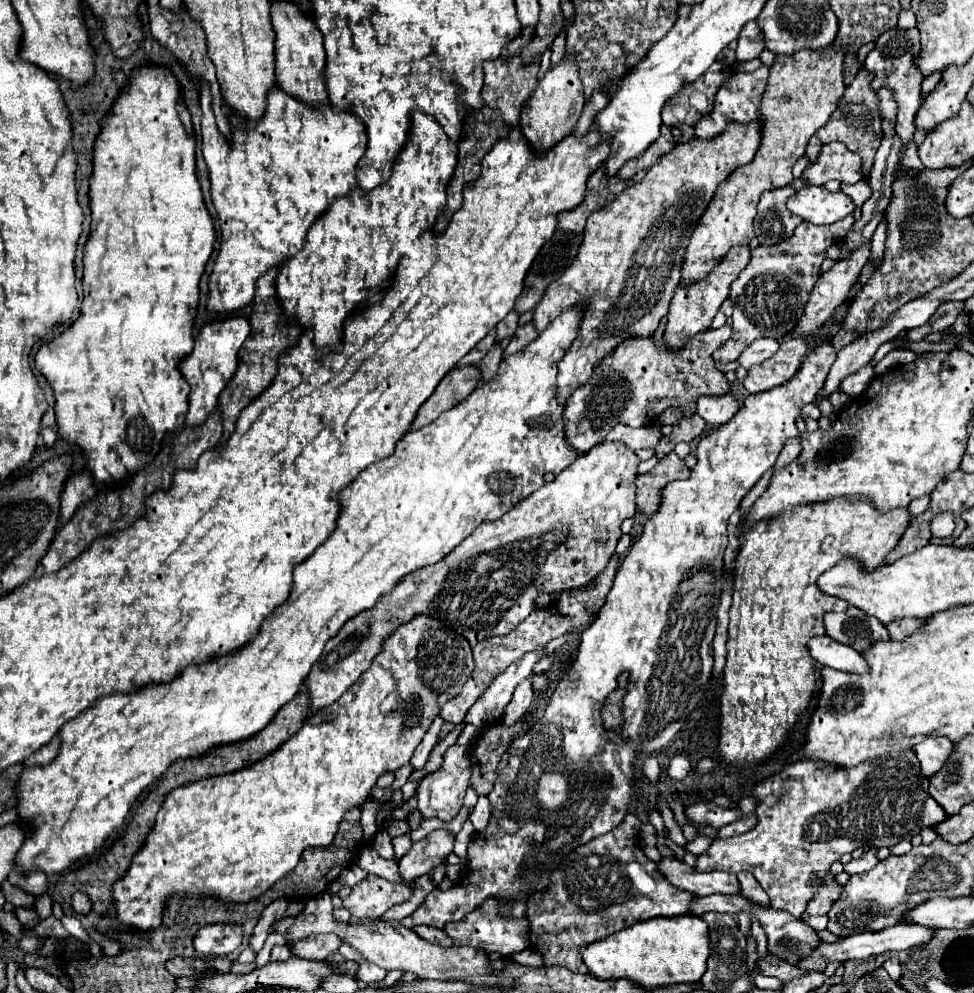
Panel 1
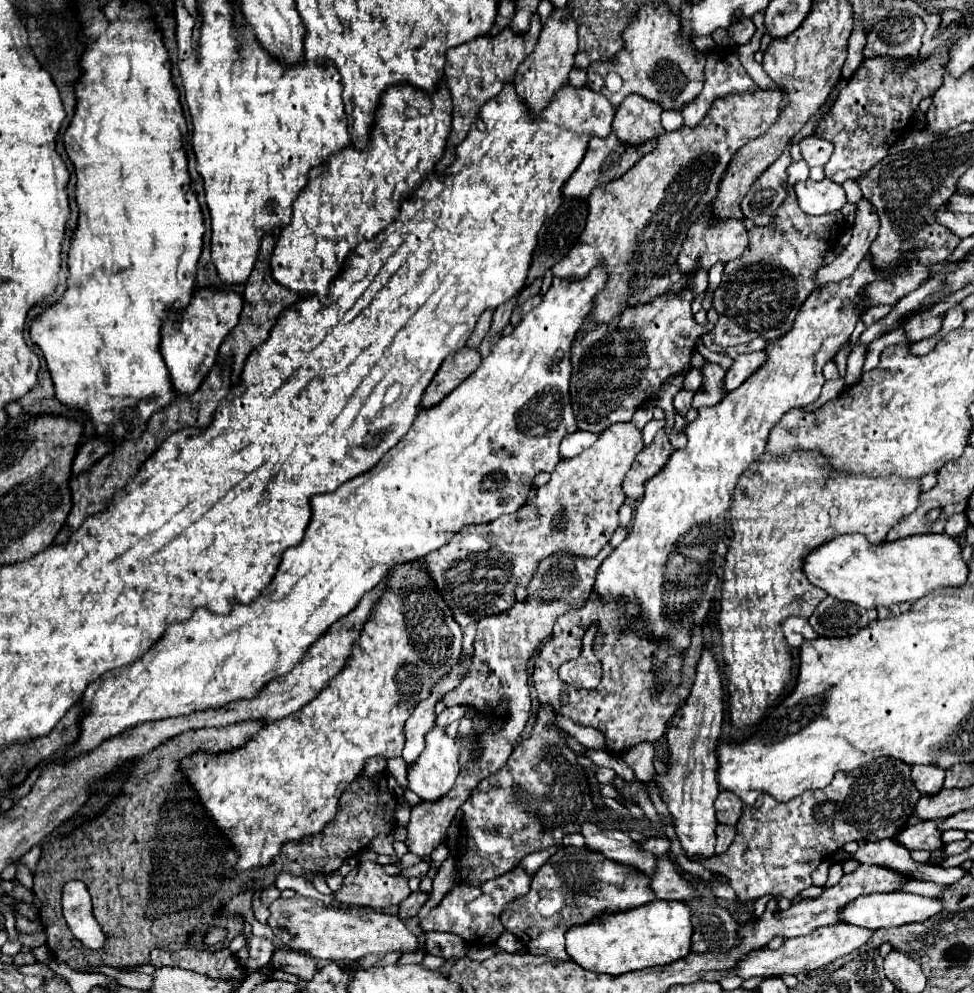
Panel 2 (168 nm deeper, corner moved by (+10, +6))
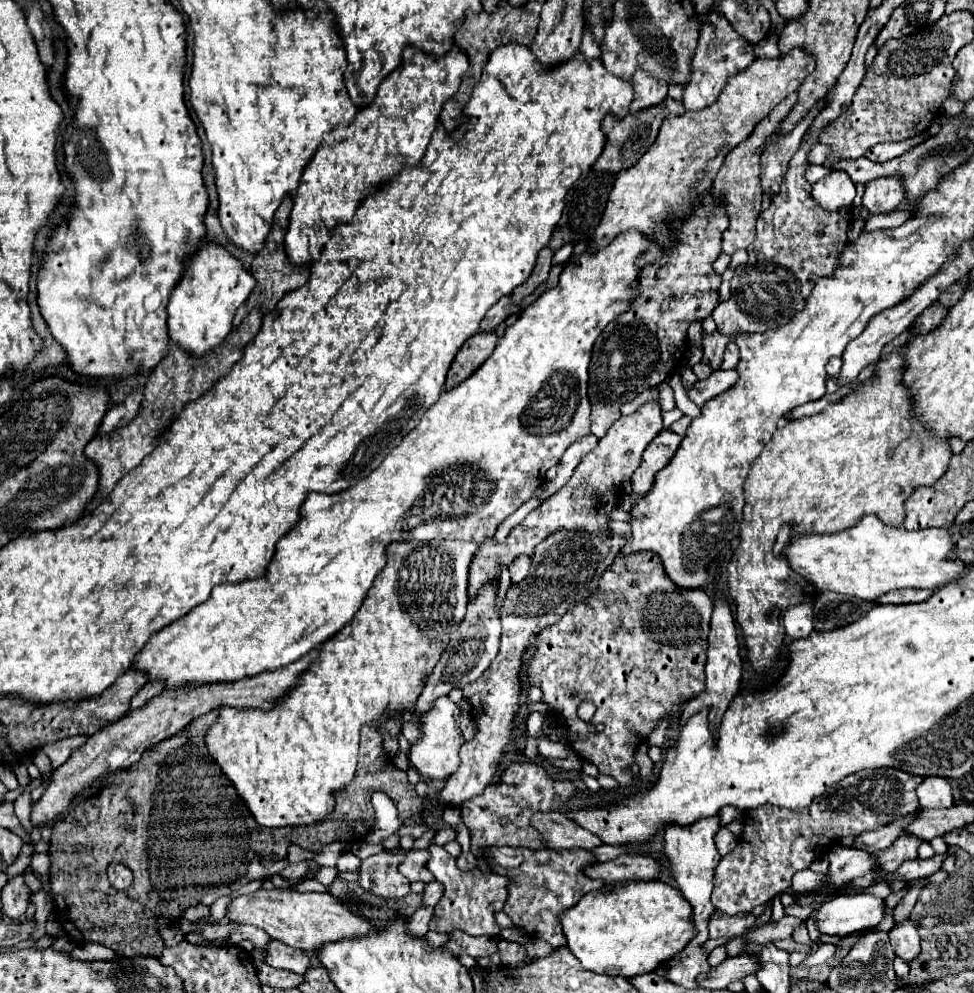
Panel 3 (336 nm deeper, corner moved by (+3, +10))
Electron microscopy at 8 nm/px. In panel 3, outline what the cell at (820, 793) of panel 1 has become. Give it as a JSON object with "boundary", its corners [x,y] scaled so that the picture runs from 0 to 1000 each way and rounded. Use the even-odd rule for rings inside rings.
{"boundary":[[[888,774],[868,782],[853,793],[853,799],[841,801],[826,815],[806,815],[787,809],[769,817],[763,825],[765,839],[759,845],[761,859],[753,857],[744,861],[734,875],[732,911],[746,921],[755,921],[771,917],[798,899],[808,897],[812,883],[845,863],[855,849],[870,841],[880,843],[886,837],[896,837],[937,819],[944,811],[939,795],[946,787],[948,782],[925,774]]]}

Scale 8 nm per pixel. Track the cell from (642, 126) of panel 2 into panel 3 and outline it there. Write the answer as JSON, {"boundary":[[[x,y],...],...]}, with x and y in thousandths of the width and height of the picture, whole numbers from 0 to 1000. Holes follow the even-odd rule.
{"boundary":[[[654,72],[654,78],[650,78],[648,84],[650,84],[650,92],[652,92],[652,100],[646,110],[648,116],[652,116],[660,110],[666,110],[670,106],[677,106],[685,100],[685,86],[675,86],[675,82],[670,82],[670,78],[666,78],[666,74]]]}

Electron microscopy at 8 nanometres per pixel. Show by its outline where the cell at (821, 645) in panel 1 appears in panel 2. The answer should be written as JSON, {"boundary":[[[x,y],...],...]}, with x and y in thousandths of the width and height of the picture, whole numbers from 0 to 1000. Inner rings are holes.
{"boundary":[[[807,621],[807,625],[803,625],[803,637],[809,646],[811,652],[821,652],[825,646],[838,644],[838,635],[832,631],[830,623],[823,621]]]}

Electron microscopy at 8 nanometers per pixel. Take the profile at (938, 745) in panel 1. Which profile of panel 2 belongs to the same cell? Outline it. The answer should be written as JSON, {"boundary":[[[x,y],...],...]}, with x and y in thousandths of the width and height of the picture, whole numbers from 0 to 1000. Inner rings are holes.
{"boundary":[[[940,770],[936,772],[936,787],[945,801],[959,801],[969,791],[969,776],[959,770]]]}

